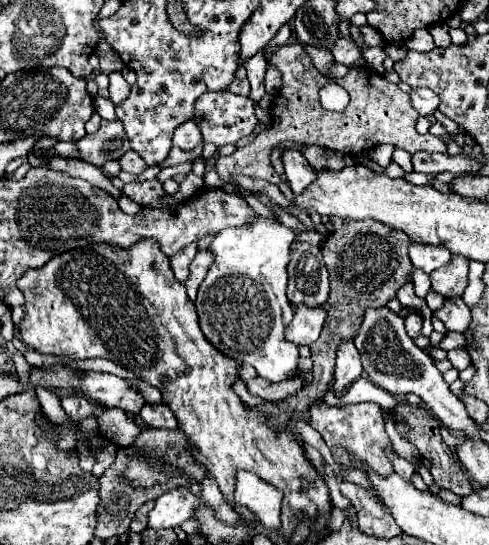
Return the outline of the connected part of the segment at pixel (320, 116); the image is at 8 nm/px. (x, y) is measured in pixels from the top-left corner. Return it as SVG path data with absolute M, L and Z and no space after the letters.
M287 44L273 52L271 64L277 66L277 70L283 74L283 86L281 86L281 106L273 106L273 122L271 128L259 134L249 146L237 148L231 156L219 156L215 162L215 170L223 178L223 182L233 182L229 174L245 174L253 178L263 178L270 183L278 185L281 181L279 174L274 170L269 156L271 152L285 140L299 142L299 144L315 144L327 150L337 150L343 154L359 154L365 150L371 150L379 144L391 144L395 148L403 148L409 154L415 152L443 152L447 150L445 142L441 142L437 136L419 136L415 130L415 122L419 114L415 108L411 108L409 94L399 90L397 84L387 82L381 74L351 68L345 78L339 78L339 86L349 90L351 102L345 108L345 112L327 112L319 104L319 90L327 84L327 78L311 64L311 58L303 52L299 44Z

